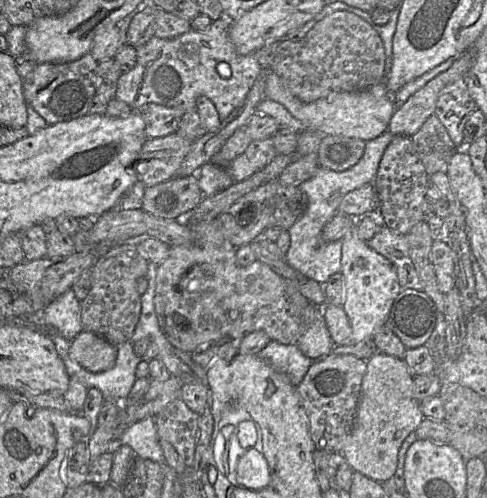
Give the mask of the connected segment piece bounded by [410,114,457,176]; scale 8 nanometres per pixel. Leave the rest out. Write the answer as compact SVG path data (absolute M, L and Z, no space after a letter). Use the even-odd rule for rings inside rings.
M435 114L410 138L428 176L436 172L447 173L457 147Z

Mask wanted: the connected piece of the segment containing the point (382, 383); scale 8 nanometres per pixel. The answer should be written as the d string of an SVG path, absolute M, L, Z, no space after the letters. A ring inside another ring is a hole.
M376 353L367 360L354 424L340 453L354 471L378 482L394 475L401 444L424 417L413 397L413 379L404 359Z

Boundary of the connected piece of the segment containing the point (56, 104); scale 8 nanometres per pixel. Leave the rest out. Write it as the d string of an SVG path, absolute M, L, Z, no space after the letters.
M91 53L72 62L37 64L33 72L23 79L26 103L31 105L48 125L86 115L98 89L98 64Z

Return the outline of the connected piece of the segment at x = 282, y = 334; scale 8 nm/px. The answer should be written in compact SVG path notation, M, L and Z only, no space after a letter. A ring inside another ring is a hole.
M275 179L241 197L214 220L189 223L194 234L194 243L190 246L170 247L168 258L157 267L155 313L161 330L173 347L192 353L203 343L213 342L224 336L245 336L258 330L264 331L271 341L297 344L303 334L303 324L291 314L285 291L286 279L259 260L245 267L239 266L236 262L236 249L259 239L269 227L289 230L306 207L307 197L299 186L283 185Z

